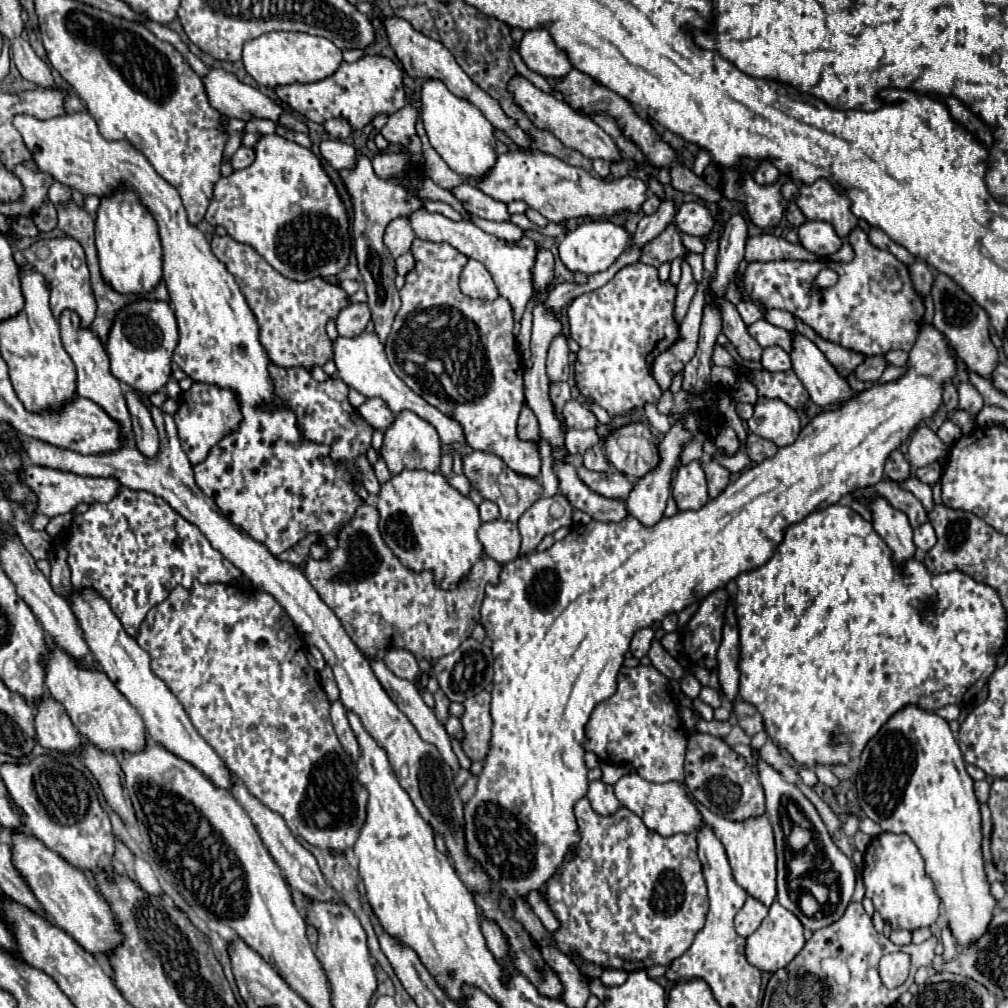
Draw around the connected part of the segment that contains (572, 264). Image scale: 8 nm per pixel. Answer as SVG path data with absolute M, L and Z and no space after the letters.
M587 221L581 223L575 231L569 231L565 235L565 239L559 243L559 257L571 273L595 275L611 267L617 261L617 257L627 249L627 243L629 243L629 233L623 227L613 225L609 221L601 221L601 223Z

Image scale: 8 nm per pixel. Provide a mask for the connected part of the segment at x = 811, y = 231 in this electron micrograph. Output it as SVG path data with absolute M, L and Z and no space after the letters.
M805 221L799 227L799 243L811 253L827 257L827 255L833 255L833 253L837 253L841 249L843 239L835 233L831 223Z

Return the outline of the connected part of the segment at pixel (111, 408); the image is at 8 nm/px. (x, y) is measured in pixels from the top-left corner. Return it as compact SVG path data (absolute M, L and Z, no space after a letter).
M65 311L59 317L59 325L61 325L61 339L65 345L65 351L71 355L71 359L77 367L77 395L91 399L103 411L109 411L109 415L113 415L113 419L117 419L117 423L121 423L121 431L125 431L125 441L135 441L135 433L131 427L131 415L129 415L129 409L127 409L127 403L125 403L125 397L121 391L121 383L109 371L109 357L105 353L103 343L99 341L99 337L95 337L95 333L91 329L81 329L79 317L71 311Z

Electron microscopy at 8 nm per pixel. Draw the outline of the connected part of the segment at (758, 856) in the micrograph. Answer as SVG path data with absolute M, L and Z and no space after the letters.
M695 801L695 805L697 805L701 817L713 827L715 835L723 843L735 883L739 887L743 887L747 891L747 895L751 895L753 899L757 899L765 907L769 907L777 899L777 879L775 879L777 877L777 867L775 867L777 853L775 853L773 829L771 829L771 823L769 823L767 815L755 817L755 819L747 819L743 823L735 823L735 821L717 817L715 813L711 813L707 807L703 807L697 801Z

